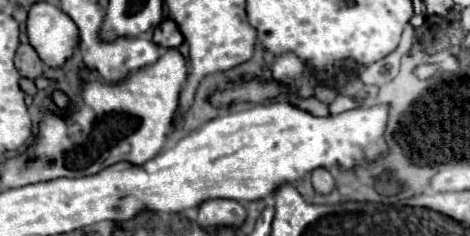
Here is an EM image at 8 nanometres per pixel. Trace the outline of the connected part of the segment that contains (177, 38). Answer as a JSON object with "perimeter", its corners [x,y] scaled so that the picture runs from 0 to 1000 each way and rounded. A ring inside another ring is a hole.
{"perimeter":[[[355,81],[330,114],[326,182],[338,199],[381,199],[389,182],[389,157],[385,157],[377,106],[364,81]]]}

